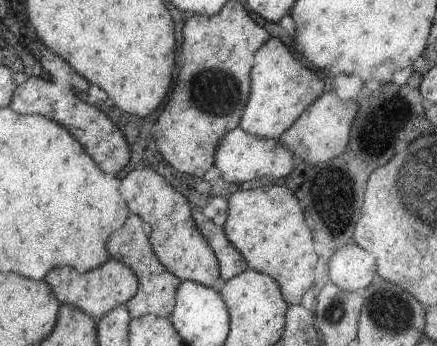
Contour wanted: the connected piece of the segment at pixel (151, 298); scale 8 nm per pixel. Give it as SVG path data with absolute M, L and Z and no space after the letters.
M129 213L121 228L109 235L106 249L109 256L126 264L137 277L139 288L124 304L127 307L130 318L155 315L169 319L174 307L174 296L180 280L159 262L159 259L151 250L146 228L142 220L137 215Z

